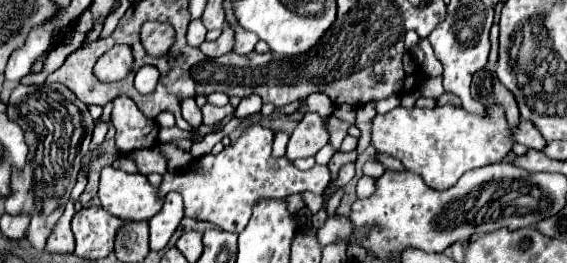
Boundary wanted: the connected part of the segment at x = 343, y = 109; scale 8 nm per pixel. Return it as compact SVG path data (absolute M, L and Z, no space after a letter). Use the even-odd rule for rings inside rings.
M347 104L335 106L335 108L333 108L333 116L337 116L339 120L345 120L345 122L349 122L349 124L355 124L355 120L357 120L355 110L353 110L353 108L347 108Z

